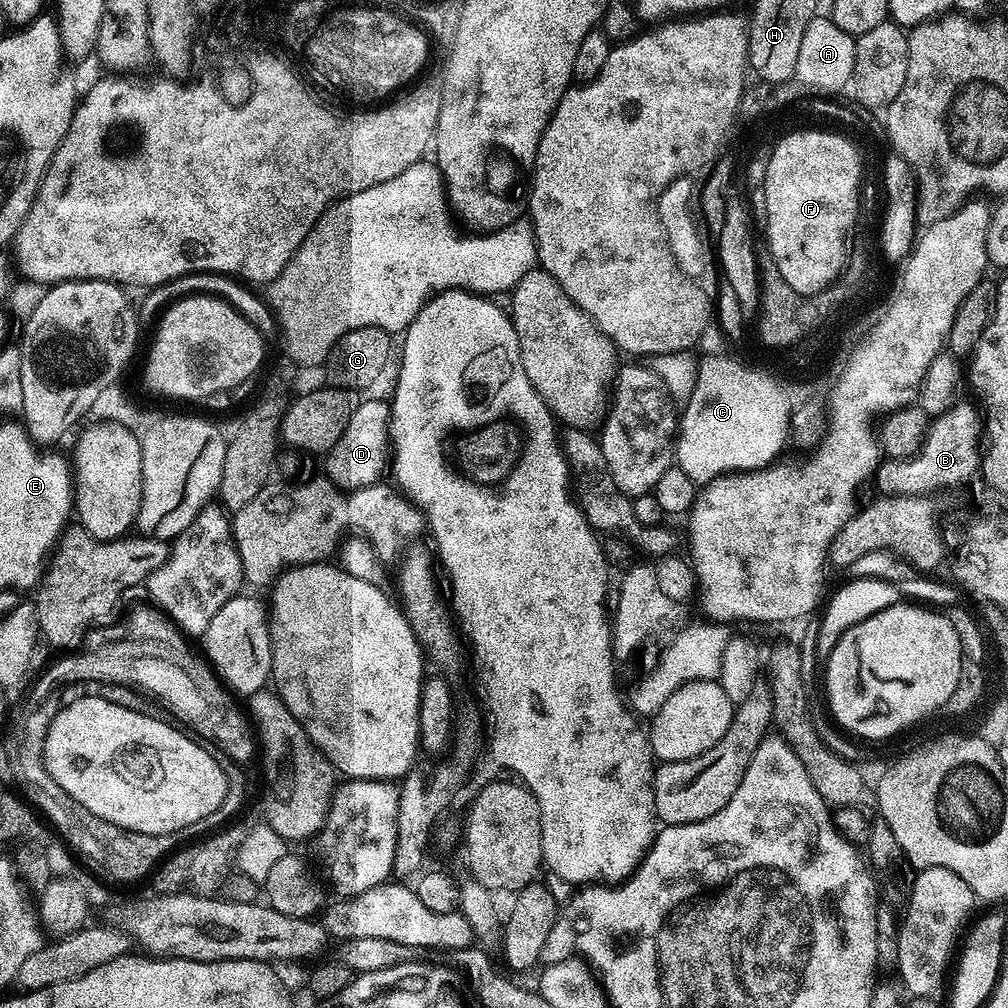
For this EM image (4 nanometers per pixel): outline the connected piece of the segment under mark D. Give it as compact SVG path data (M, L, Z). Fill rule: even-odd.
M364 400L357 403L349 425L338 442L326 452L327 479L341 490L365 488L377 483L390 468L390 404L384 400Z

